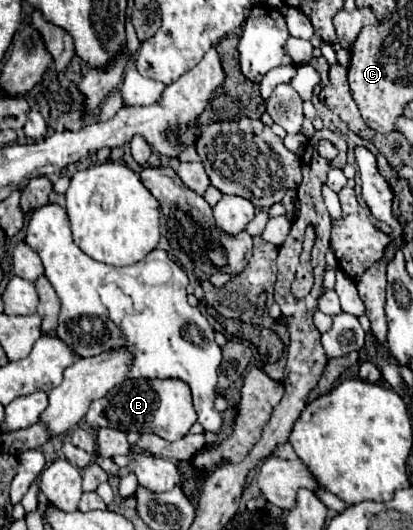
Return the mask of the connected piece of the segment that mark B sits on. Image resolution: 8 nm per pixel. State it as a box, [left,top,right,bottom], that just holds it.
[85,379,197,441]

